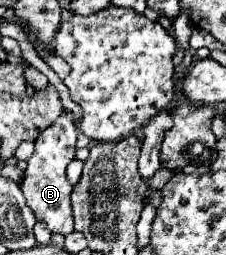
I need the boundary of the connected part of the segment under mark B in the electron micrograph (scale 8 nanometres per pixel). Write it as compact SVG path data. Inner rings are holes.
M65 111L49 129L41 133L35 141L35 153L27 161L27 169L21 181L21 191L27 199L27 205L33 209L35 217L39 221L45 221L47 229L51 233L69 235L73 231L73 215L71 215L71 183L67 181L65 169L75 159L75 141L77 131L73 125L73 117Z

